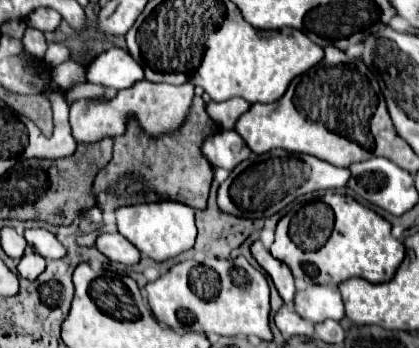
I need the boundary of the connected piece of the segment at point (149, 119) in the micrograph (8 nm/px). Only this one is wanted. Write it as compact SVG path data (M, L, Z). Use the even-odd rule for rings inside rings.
M139 80L137 84L123 88L117 92L117 96L103 104L97 102L94 107L90 107L90 99L81 99L75 102L69 110L69 124L73 130L73 136L77 142L97 142L105 136L119 136L125 132L125 122L133 114L139 124L149 132L151 136L159 136L163 132L169 132L177 128L183 122L183 116L191 104L193 98L193 84L185 82L181 86L171 86L171 84L155 84L147 80Z

